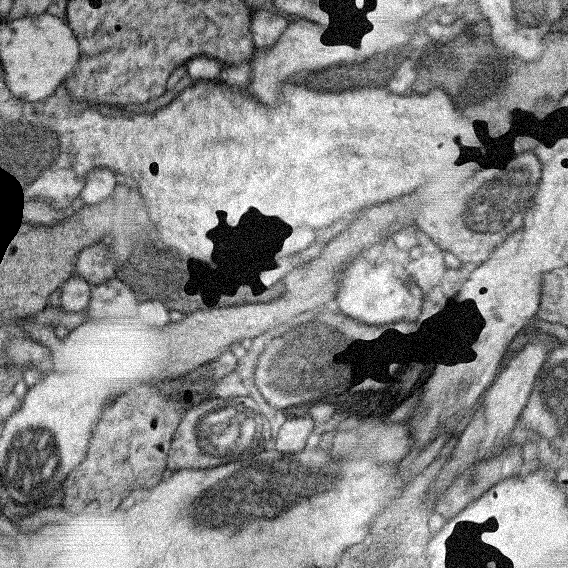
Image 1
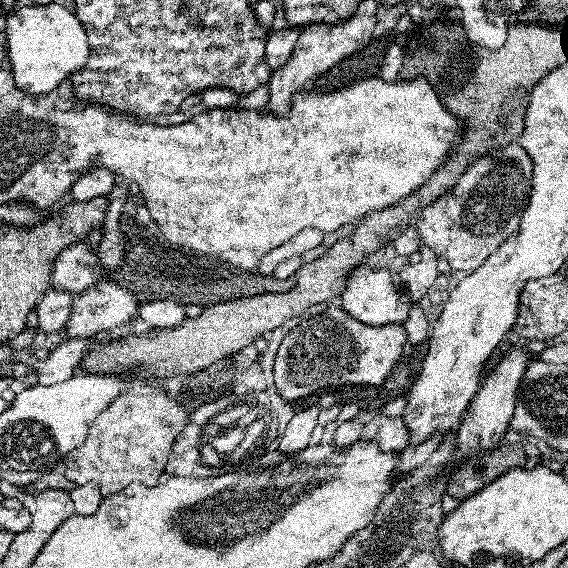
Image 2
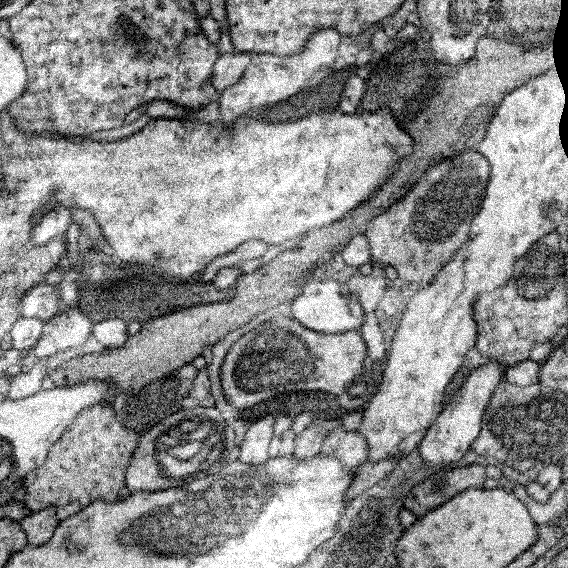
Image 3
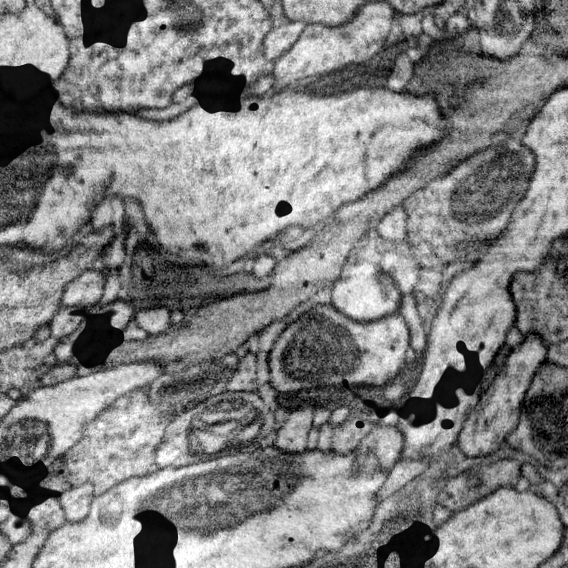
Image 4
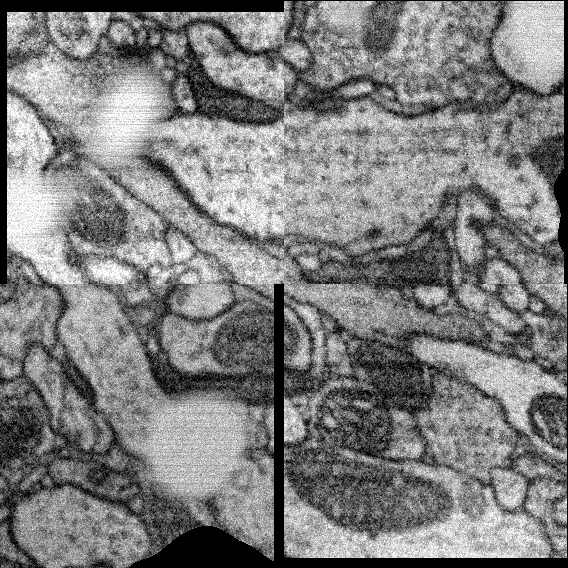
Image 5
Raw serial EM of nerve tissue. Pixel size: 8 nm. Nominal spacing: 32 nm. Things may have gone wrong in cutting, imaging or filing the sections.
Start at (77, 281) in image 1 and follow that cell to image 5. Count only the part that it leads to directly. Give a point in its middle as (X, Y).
(513, 294)

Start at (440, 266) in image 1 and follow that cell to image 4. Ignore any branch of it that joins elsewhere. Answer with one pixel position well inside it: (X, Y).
(406, 271)

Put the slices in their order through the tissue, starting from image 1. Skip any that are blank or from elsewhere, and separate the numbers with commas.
1, 2, 3, 4, 5

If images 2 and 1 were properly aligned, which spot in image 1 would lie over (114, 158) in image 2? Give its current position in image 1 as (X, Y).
(113, 159)

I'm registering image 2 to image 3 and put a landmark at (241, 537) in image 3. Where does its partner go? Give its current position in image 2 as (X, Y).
(264, 533)

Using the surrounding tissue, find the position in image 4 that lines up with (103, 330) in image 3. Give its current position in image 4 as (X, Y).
(148, 318)

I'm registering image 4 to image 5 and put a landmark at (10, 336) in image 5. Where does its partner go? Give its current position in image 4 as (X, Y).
(559, 318)

